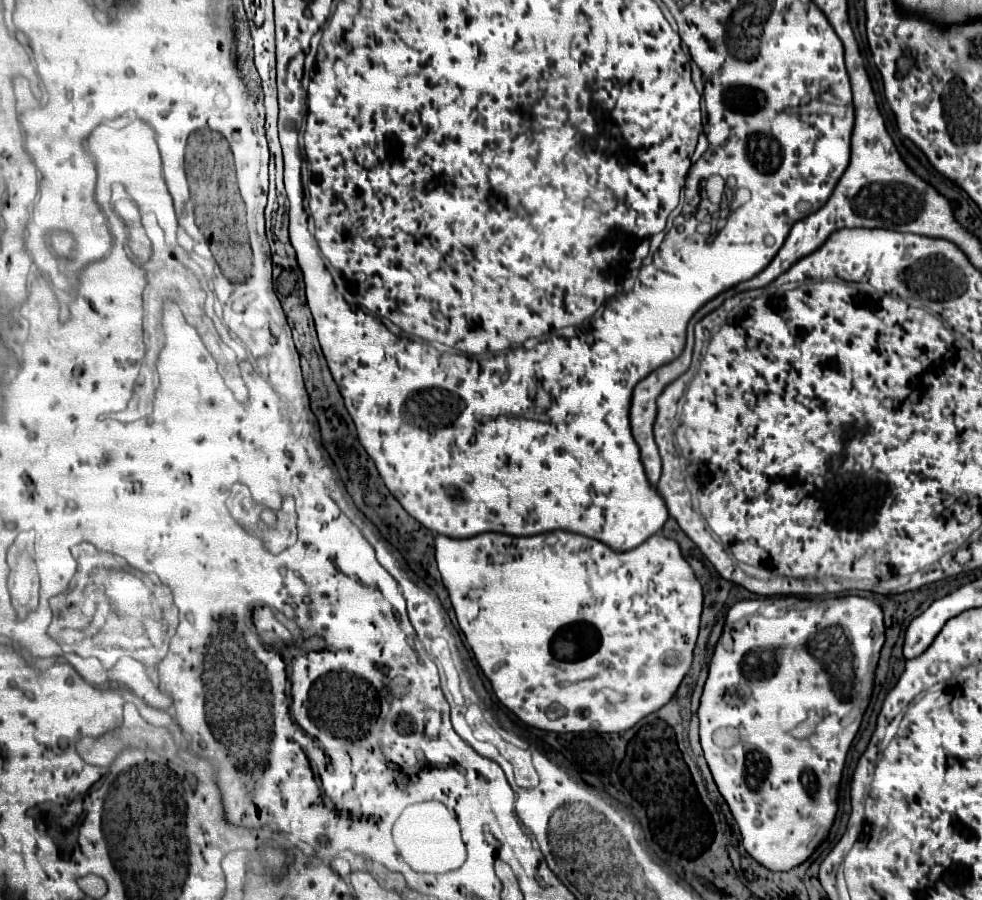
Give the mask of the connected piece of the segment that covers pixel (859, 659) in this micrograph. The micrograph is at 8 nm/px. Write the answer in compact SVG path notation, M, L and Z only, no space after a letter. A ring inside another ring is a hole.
M791 595L759 597L757 600L741 600L735 606L731 606L731 610L727 612L725 622L727 622L727 628L723 626L723 634L721 634L717 646L715 646L713 662L709 666L709 678L707 678L703 696L701 696L701 706L697 710L697 716L699 722L701 722L701 726L699 726L701 746L703 746L703 752L705 752L705 760L711 768L713 780L715 780L721 796L729 804L729 810L731 810L733 818L739 824L739 830L741 830L741 836L743 836L743 846L745 846L747 854L753 860L757 860L761 866L765 866L767 870L789 872L789 870L797 868L799 864L803 864L805 860L811 858L811 854L827 838L827 834L829 834L829 830L835 822L839 782L841 782L841 774L843 774L843 768L845 768L847 752L849 752L849 748L851 748L851 744L853 744L853 740L855 740L855 736L861 728L863 714L865 714L865 710L871 702L871 694L873 694L873 686L875 686L875 670L877 670L877 662L879 662L879 656L881 656L881 648L885 644L883 608L872 596L842 595L837 597L814 597L811 600ZM809 712L815 712L821 720L815 724L815 730L809 736L797 738L791 730L801 726L803 722L807 722Z

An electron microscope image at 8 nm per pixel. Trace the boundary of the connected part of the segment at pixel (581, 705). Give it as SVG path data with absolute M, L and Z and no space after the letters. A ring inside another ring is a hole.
M485 532L473 538L449 538L449 536L435 536L435 558L437 566L441 572L443 586L449 592L451 604L455 608L455 616L459 622L459 628L463 630L467 644L471 646L475 660L487 680L493 684L493 692L499 698L503 706L507 706L519 720L525 724L545 730L545 732L555 732L555 734L567 734L567 732L599 732L599 734L621 734L623 730L631 730L637 722L641 722L643 716L653 714L655 710L661 710L665 704L675 698L683 678L689 674L691 664L693 664L693 650L697 644L699 636L699 624L701 624L701 612L703 612L703 588L695 578L693 568L685 562L681 556L679 544L671 538L665 538L663 534L653 534L649 540L645 540L641 546L627 550L627 552L615 552L607 544L579 536L575 532L549 532L549 534L537 534L537 536L527 536L527 538L515 538L515 536L505 536L499 532ZM619 670L625 670L625 688L623 688L623 678L619 678ZM563 674L595 674L595 678L587 680L575 680L573 682L573 702L555 702L549 696L555 694L553 690L557 688L561 694L563 686Z

